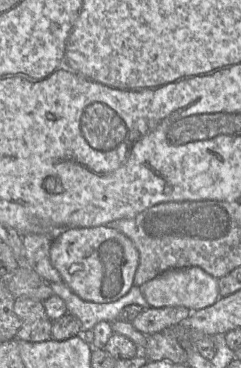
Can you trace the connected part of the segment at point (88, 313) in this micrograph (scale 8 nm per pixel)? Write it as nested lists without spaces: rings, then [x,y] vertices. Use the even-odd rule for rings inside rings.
[[[50,283],[54,295],[59,296],[65,303],[67,313],[73,315],[80,322],[81,331],[91,331],[100,321],[113,322],[120,311],[131,304],[139,305],[143,310],[150,305],[143,297],[139,286],[133,285],[130,290],[113,302],[96,303],[88,302],[77,296],[67,285]]]

